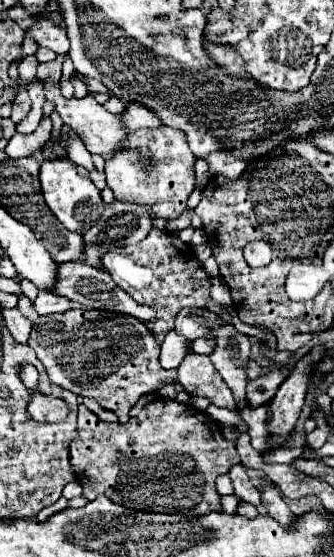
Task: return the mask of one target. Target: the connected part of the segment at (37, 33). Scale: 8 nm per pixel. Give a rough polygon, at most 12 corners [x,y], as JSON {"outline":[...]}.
{"outline":[[49,16],[25,30],[39,46],[57,54],[69,52],[69,38]]}

